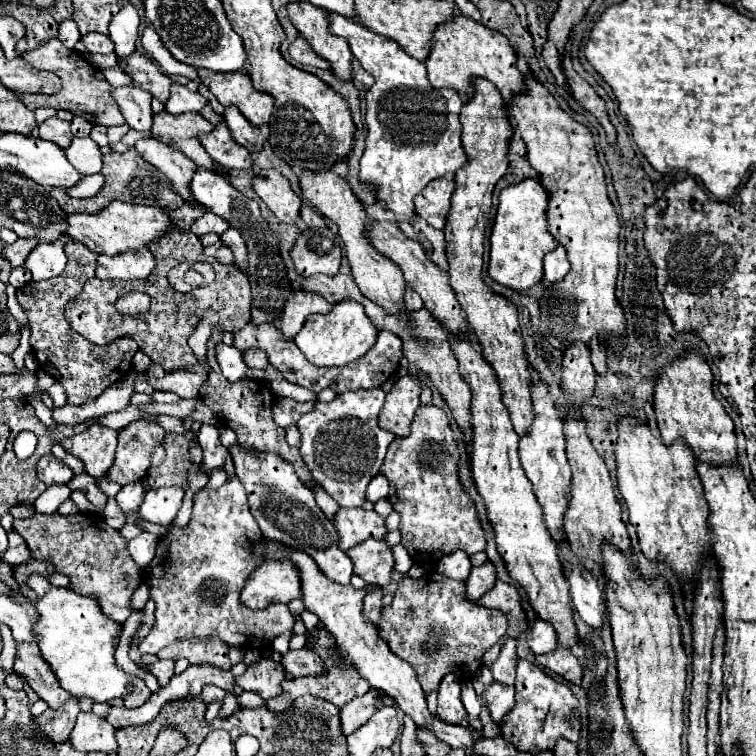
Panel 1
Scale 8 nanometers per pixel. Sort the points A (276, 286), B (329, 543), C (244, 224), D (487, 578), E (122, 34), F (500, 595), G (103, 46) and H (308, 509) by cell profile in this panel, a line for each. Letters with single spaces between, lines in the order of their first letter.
A C
B H
D
E
F
G

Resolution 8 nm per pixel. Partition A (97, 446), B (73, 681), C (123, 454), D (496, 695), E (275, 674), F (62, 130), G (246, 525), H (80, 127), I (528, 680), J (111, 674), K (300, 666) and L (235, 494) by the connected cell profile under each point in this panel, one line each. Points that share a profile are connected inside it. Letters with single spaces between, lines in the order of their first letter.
A
B J
C
D
E
F
G L
H
I
K

